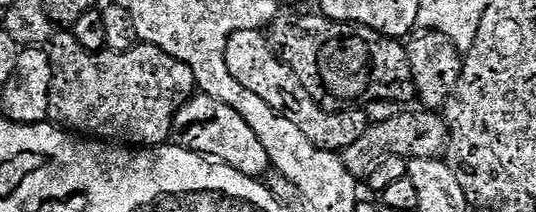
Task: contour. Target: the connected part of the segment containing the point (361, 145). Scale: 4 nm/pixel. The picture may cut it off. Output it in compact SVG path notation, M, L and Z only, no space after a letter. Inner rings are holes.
M417 109L418 111L399 110L396 117L388 117L388 121L370 123L366 131L348 149L340 153L343 165L359 181L366 181L369 175L382 161L390 157L398 157L407 161L412 159L437 159L448 151L448 132L446 120L437 110Z

